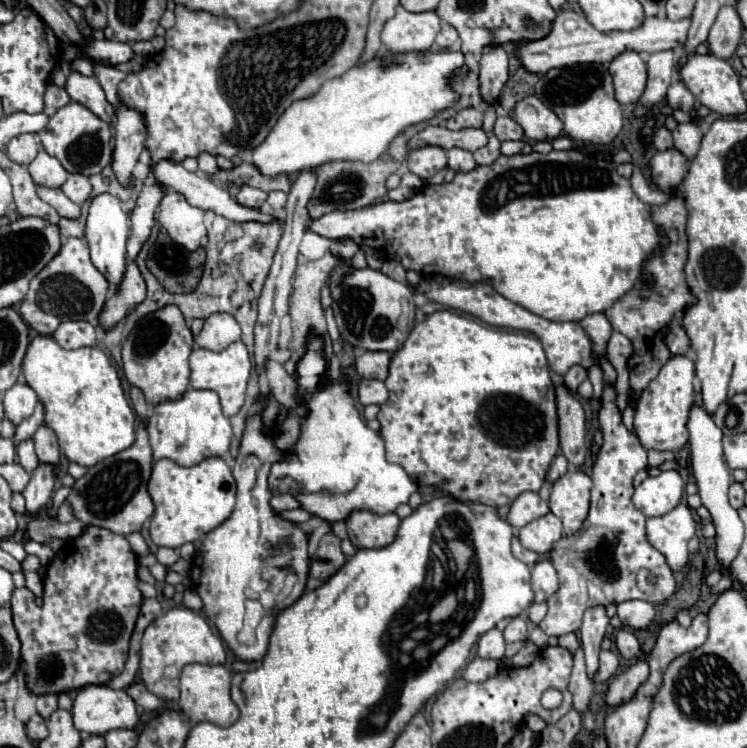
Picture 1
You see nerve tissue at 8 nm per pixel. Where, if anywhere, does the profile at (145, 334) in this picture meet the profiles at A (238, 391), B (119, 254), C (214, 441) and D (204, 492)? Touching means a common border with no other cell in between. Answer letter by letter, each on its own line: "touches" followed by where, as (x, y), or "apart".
A: touches (189, 368)
B: apart
C: touches (170, 399)
D: apart

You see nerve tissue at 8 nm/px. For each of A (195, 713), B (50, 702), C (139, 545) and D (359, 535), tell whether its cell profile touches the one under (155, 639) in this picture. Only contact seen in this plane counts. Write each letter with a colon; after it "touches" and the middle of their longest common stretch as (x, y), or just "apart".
A: touches (180, 674)
B: apart
C: apart
D: apart

